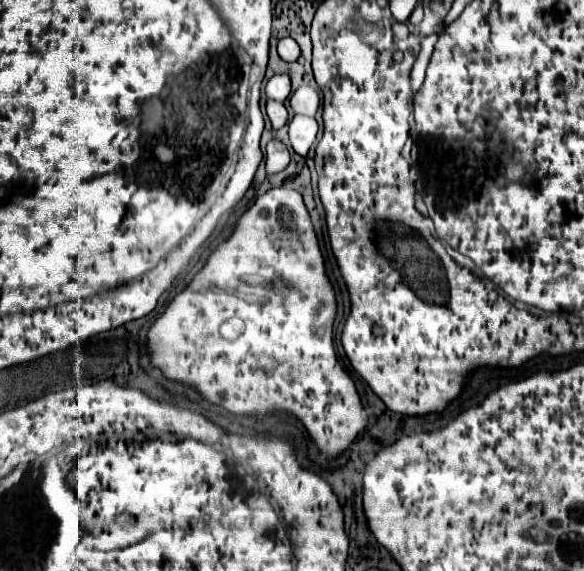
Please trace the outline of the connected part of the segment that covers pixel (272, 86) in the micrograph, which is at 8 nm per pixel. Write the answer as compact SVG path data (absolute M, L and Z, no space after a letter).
M273 75L269 81L267 81L267 97L269 99L275 99L275 101L285 101L291 93L291 79L289 75Z

